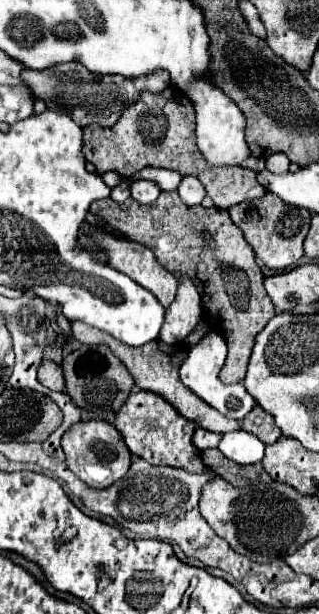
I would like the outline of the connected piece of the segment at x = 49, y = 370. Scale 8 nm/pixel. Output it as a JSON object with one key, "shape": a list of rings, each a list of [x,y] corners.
{"shape":[[[42,361],[38,367],[38,381],[52,391],[64,391],[64,373],[62,367],[54,361]]]}

